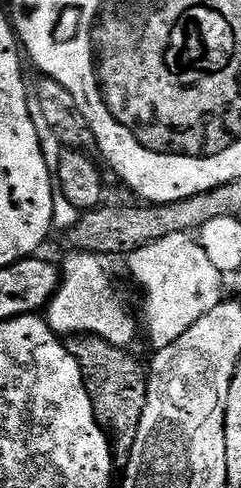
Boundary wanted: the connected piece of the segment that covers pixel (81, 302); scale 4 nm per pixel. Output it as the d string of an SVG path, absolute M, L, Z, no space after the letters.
M69 252L62 264L62 280L51 301L46 306L46 320L57 335L87 335L101 337L112 345L131 346L136 337L138 321L128 314L126 306L120 302L108 273L99 256L95 253Z

